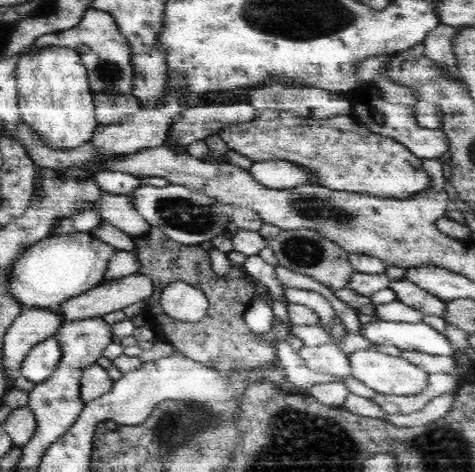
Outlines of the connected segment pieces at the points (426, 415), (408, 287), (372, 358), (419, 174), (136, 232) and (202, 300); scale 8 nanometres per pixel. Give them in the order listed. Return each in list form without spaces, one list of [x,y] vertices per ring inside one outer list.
[[[452,390],[448,394],[442,394],[442,396],[436,396],[432,398],[422,410],[412,412],[407,415],[403,414],[390,414],[383,416],[383,421],[388,424],[393,424],[394,426],[404,426],[404,427],[414,427],[414,426],[424,426],[429,422],[434,422],[438,418],[446,416],[453,407],[454,401],[457,397],[457,390]]]
[[[406,278],[394,280],[390,288],[396,293],[398,301],[422,311],[425,315],[431,314],[443,318],[445,301],[417,286],[414,282]]]
[[[375,346],[368,350],[356,350],[347,357],[351,376],[378,393],[408,396],[424,390],[428,384],[429,374],[424,369],[410,363],[404,357],[388,356],[384,352],[378,352]]]
[[[257,110],[252,120],[226,125],[219,132],[226,146],[241,155],[248,156],[252,162],[263,160],[286,160],[300,164],[308,169],[310,182],[338,191],[356,192],[386,198],[408,198],[418,192],[426,192],[432,186],[432,177],[422,165],[423,160],[416,157],[400,141],[380,133],[371,133],[368,127],[358,124],[354,115],[339,115],[332,118],[315,119],[302,117],[290,110]]]
[[[104,194],[94,207],[85,210],[87,212],[99,214],[103,222],[118,227],[132,237],[146,235],[151,230],[151,225],[138,215],[138,210],[134,209],[126,194]]]
[[[177,281],[162,290],[160,305],[172,319],[189,323],[203,322],[209,309],[209,302],[202,290]]]

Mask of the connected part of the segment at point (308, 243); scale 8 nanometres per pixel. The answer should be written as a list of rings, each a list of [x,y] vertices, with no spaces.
[[[307,228],[282,230],[270,240],[269,248],[278,259],[279,266],[292,270],[302,276],[314,278],[317,282],[332,289],[349,287],[355,269],[349,261],[349,253],[332,240],[322,237],[318,232]]]

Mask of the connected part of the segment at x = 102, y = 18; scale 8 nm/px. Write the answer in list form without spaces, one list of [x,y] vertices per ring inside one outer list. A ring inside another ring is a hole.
[[[90,9],[84,12],[82,20],[74,28],[51,32],[36,39],[30,49],[45,46],[68,47],[80,53],[80,59],[88,71],[88,83],[94,96],[100,93],[106,95],[132,95],[133,64],[131,61],[131,46],[120,32],[114,17],[102,10]]]

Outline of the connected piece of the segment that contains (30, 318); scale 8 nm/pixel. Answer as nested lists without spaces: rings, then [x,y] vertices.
[[[55,308],[24,309],[8,327],[4,338],[2,361],[6,379],[17,377],[17,368],[28,352],[46,340],[54,337],[62,324],[62,315]]]

